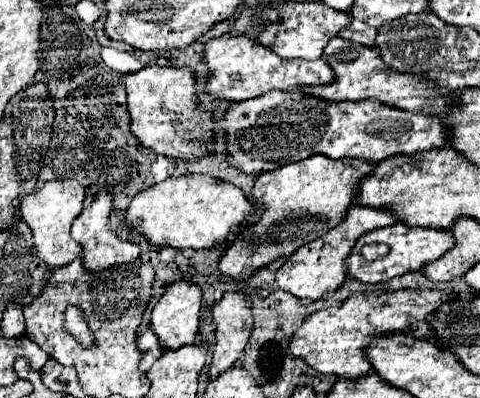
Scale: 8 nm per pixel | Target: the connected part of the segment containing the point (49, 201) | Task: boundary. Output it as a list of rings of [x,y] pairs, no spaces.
[[[50,180],[40,190],[28,194],[20,202],[20,208],[18,208],[20,210],[20,220],[30,226],[30,230],[34,234],[36,254],[40,258],[44,258],[46,264],[50,264],[50,266],[66,266],[68,262],[78,258],[80,244],[76,244],[72,240],[70,226],[72,226],[74,218],[82,212],[84,198],[86,198],[84,196],[84,188],[78,182]]]

